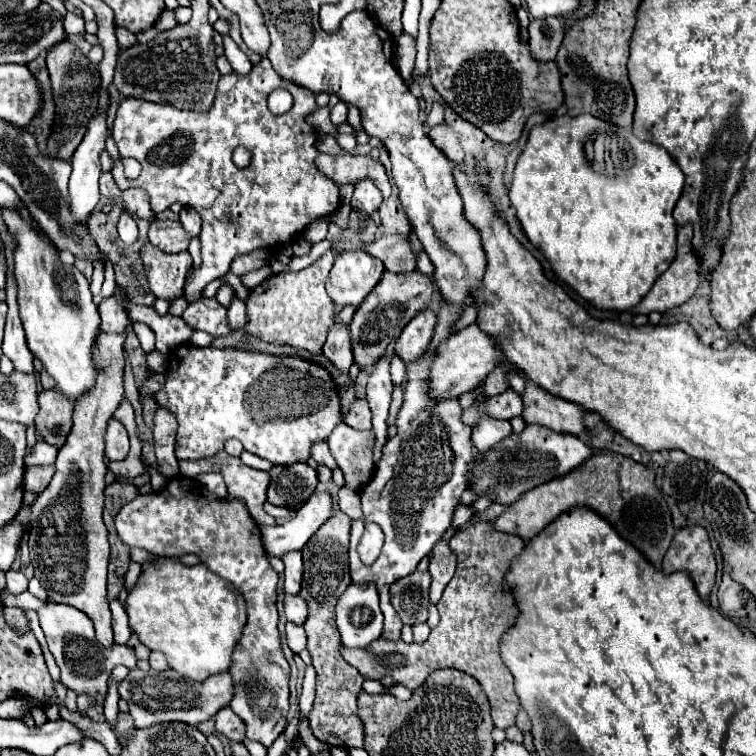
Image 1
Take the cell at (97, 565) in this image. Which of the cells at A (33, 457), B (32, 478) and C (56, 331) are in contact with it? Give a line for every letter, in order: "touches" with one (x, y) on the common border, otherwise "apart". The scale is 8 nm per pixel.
A: touches (56, 456)
B: touches (50, 481)
C: touches (94, 357)

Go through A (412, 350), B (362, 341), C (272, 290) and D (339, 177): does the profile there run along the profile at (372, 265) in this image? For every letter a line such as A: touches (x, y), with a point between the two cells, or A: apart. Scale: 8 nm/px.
A: apart
B: touches (373, 288)
C: touches (325, 282)
D: apart

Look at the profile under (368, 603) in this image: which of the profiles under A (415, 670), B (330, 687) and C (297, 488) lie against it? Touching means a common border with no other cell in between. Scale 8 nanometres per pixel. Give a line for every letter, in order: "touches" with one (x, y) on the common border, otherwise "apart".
A: touches (362, 647)
B: touches (335, 613)
C: apart

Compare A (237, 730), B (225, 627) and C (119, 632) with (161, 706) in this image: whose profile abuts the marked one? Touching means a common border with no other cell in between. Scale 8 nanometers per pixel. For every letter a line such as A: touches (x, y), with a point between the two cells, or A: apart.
A: touches (221, 709)
B: touches (194, 679)
C: apart

